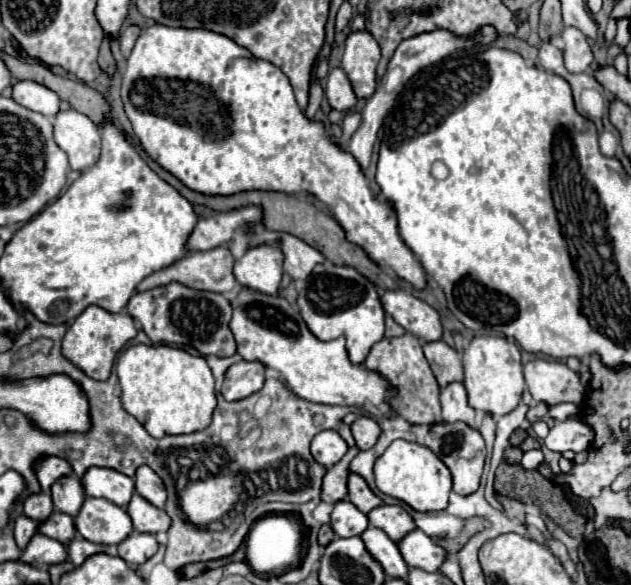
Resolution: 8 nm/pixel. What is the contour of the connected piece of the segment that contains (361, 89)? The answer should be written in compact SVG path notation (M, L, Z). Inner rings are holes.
M357 31L347 37L341 67L347 73L357 99L369 99L375 93L375 69L379 59L381 51L371 33Z

